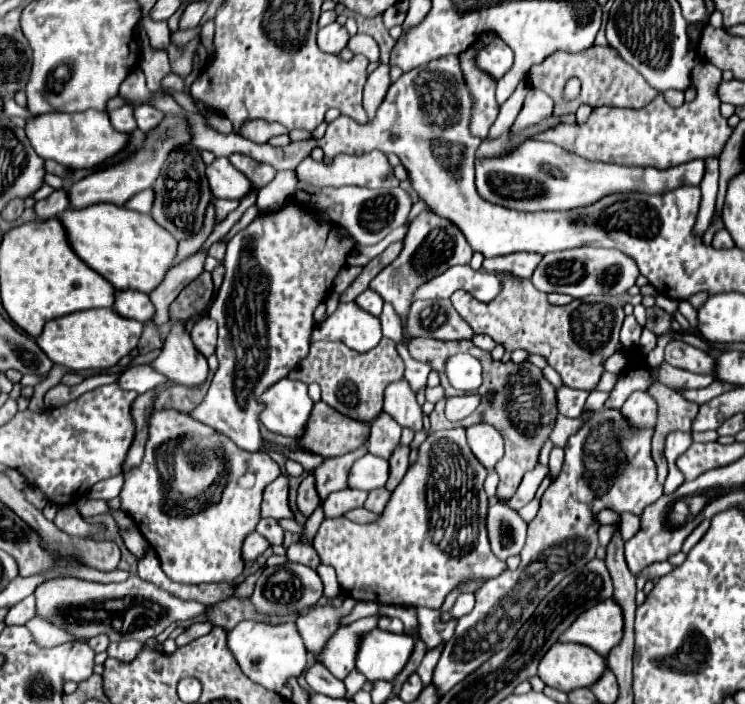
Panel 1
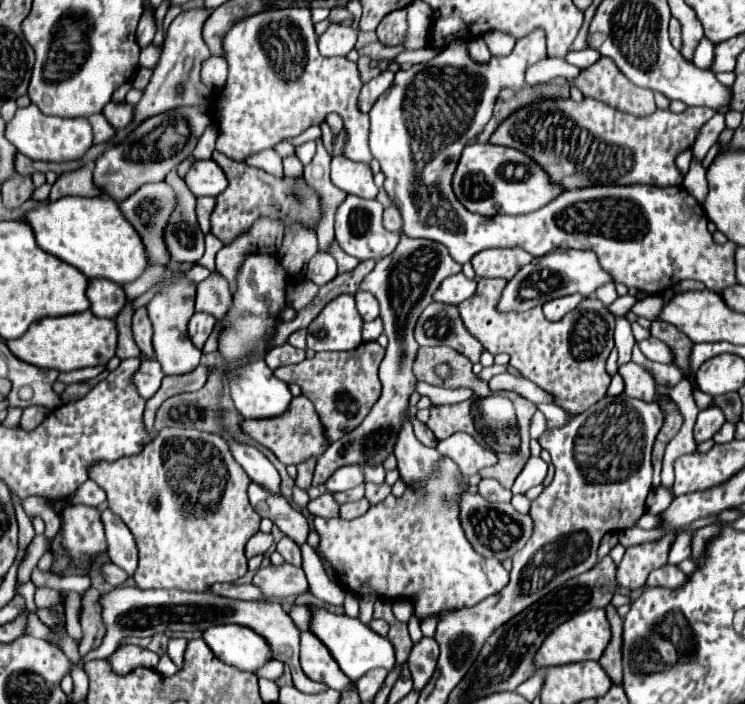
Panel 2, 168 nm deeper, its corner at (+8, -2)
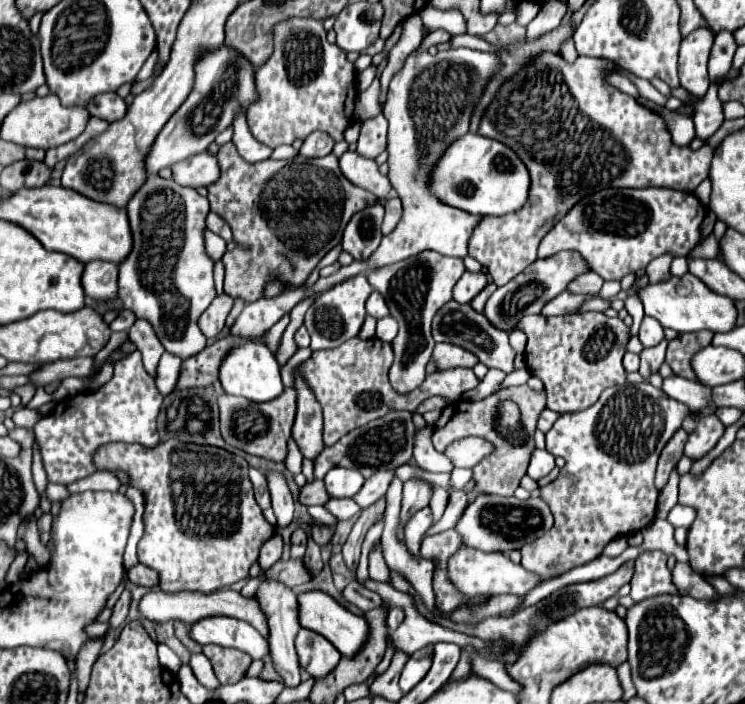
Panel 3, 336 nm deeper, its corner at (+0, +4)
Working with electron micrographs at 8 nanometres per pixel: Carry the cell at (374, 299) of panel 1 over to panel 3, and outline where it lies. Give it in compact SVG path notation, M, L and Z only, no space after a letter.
M374 291L374 293L370 295L370 299L366 301L366 311L368 311L368 315L372 315L372 317L376 317L376 319L388 315L388 305L386 305L384 297L382 297L378 291Z

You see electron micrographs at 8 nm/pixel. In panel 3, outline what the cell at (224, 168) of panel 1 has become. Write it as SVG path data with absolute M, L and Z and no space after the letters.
M208 151L192 155L172 165L170 169L172 169L172 179L184 187L208 187L220 175L216 157L210 155Z

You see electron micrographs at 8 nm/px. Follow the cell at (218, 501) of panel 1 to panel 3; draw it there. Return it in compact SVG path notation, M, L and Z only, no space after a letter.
M166 441L154 449L142 445L112 443L104 445L96 453L96 465L100 469L116 471L124 469L130 473L130 487L136 487L146 497L144 511L144 537L138 543L140 563L152 567L160 573L160 589L166 593L180 591L200 591L212 593L222 587L230 587L248 577L250 567L258 561L258 553L264 541L272 535L272 525L264 521L262 509L258 507L252 483L248 479L248 463L240 455L232 455L224 449L210 445L196 447L184 445L180 441Z

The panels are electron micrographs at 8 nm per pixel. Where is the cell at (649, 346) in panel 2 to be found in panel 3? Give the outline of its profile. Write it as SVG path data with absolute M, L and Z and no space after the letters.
M644 317L638 337L640 337L644 347L654 347L654 345L658 345L664 339L664 327L656 319Z

